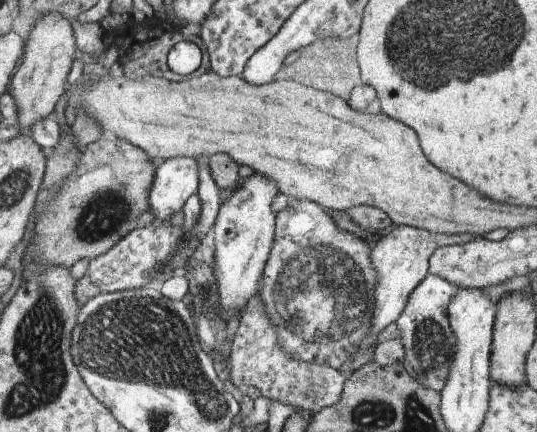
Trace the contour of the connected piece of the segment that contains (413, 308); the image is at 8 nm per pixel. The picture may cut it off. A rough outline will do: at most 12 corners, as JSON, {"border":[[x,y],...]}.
{"border":[[430,273],[397,320],[407,363],[441,393],[457,336],[463,288]]}

